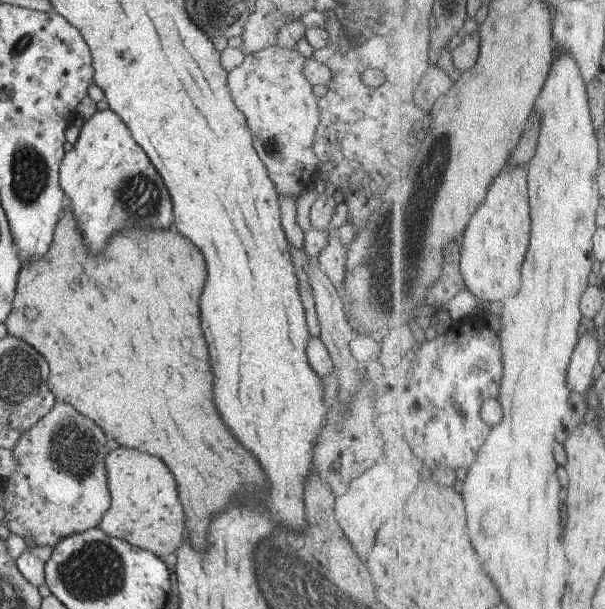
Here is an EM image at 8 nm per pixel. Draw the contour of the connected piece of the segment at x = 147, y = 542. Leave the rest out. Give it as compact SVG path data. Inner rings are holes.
M117 448L109 452L105 462L110 507L99 524L101 530L107 536L126 540L158 557L175 552L187 530L181 500L177 496L177 482L171 470L159 458L133 448Z

